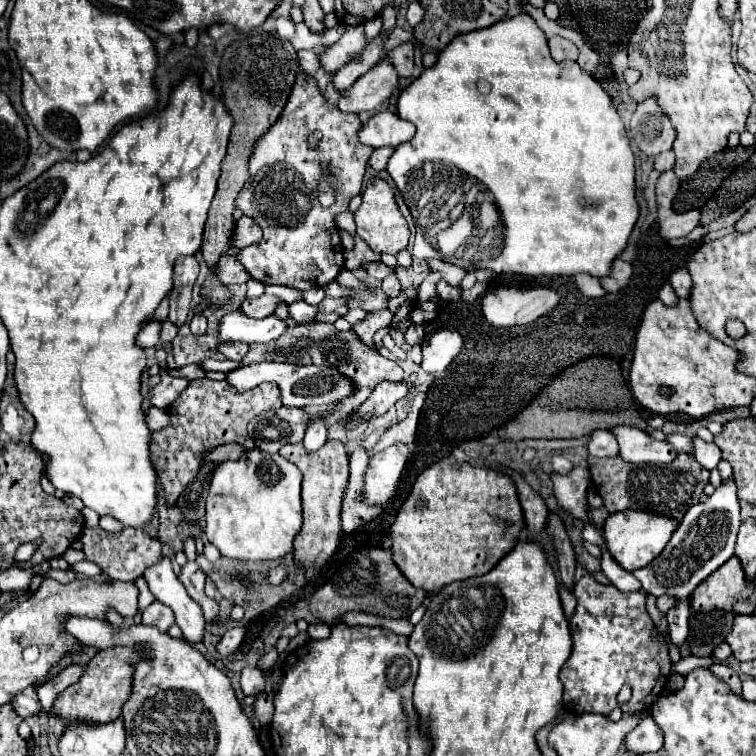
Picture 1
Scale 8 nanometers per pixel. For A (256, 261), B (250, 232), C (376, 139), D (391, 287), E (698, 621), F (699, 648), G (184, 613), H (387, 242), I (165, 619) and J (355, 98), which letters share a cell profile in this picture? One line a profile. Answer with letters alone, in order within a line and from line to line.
A
B
C
D
E F
G
H
I
J

